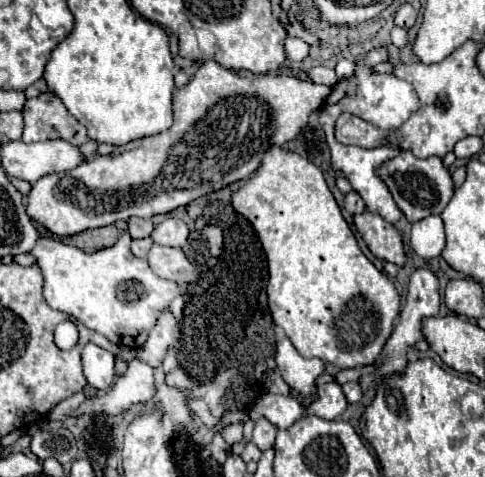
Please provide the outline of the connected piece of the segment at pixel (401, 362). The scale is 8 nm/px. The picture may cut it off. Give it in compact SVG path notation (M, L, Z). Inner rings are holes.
M425 266L417 268L413 272L413 276L411 276L411 282L409 282L409 292L407 292L405 306L401 310L401 320L399 320L397 328L393 330L391 338L387 340L387 344L383 348L383 354L387 356L387 360L377 368L379 376L391 376L395 372L403 372L403 366L407 364L405 354L407 354L409 346L413 346L417 340L423 338L423 334L421 334L421 320L425 316L437 316L439 304L441 304L441 300L439 300L439 280L437 280L437 276L429 268L425 268Z

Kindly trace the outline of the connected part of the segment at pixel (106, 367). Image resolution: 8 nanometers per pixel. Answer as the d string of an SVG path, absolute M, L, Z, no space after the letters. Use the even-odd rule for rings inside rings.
M87 344L81 356L87 382L97 390L111 388L115 382L115 356L97 344Z

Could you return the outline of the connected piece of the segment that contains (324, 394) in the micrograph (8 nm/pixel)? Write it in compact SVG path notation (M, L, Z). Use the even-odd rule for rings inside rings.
M337 382L319 384L317 388L317 400L309 406L307 414L315 414L325 420L335 420L347 410L347 398Z

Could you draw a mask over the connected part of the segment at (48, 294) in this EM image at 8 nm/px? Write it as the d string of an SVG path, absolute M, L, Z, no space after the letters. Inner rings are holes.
M125 231L111 248L87 254L75 246L41 236L31 254L43 272L45 300L51 308L71 314L113 344L139 348L147 342L159 312L179 294L179 286L155 276L145 258L131 254L129 244L131 236Z

